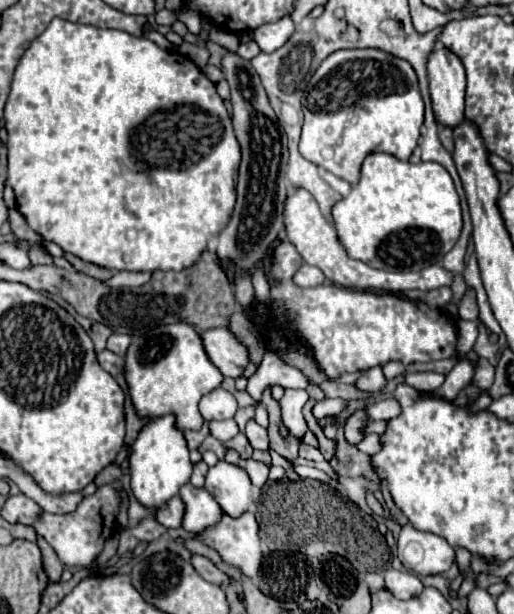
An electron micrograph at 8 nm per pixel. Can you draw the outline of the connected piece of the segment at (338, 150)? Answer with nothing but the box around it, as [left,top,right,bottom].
[299,50,423,196]

